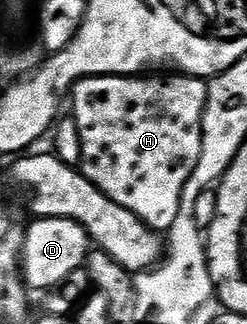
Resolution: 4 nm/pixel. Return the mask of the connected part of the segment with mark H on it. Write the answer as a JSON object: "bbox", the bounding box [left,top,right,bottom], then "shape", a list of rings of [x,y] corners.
{"bbox":[69,75,208,231],"shape":[[[128,75],[125,77],[83,77],[69,94],[70,112],[81,135],[81,172],[113,203],[133,211],[156,231],[173,227],[181,207],[181,195],[203,146],[203,112],[207,102],[208,82],[186,75]]]}

